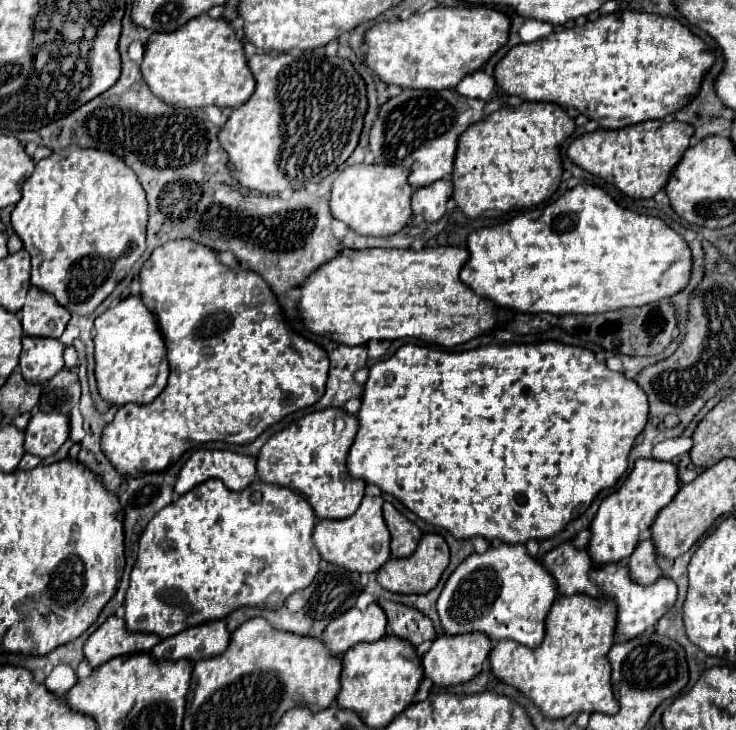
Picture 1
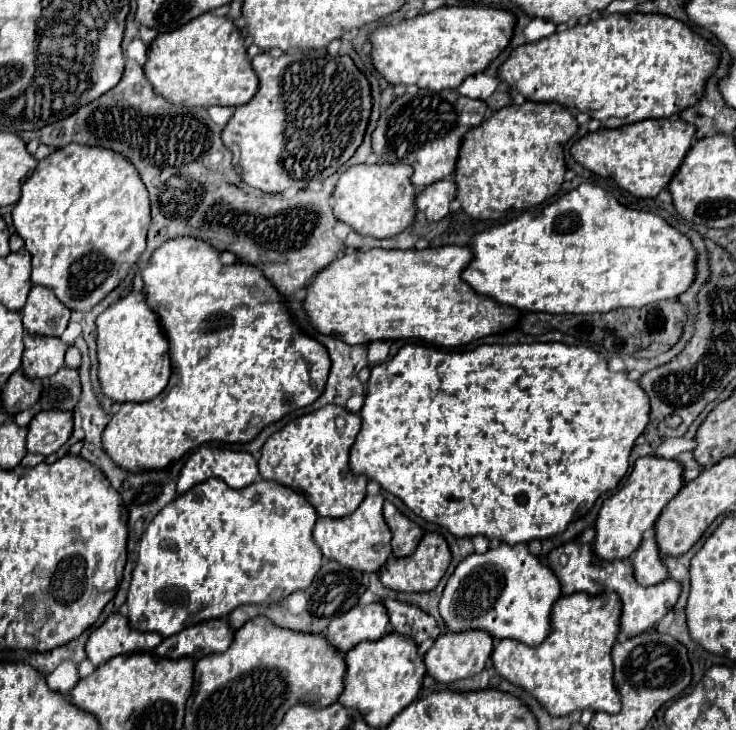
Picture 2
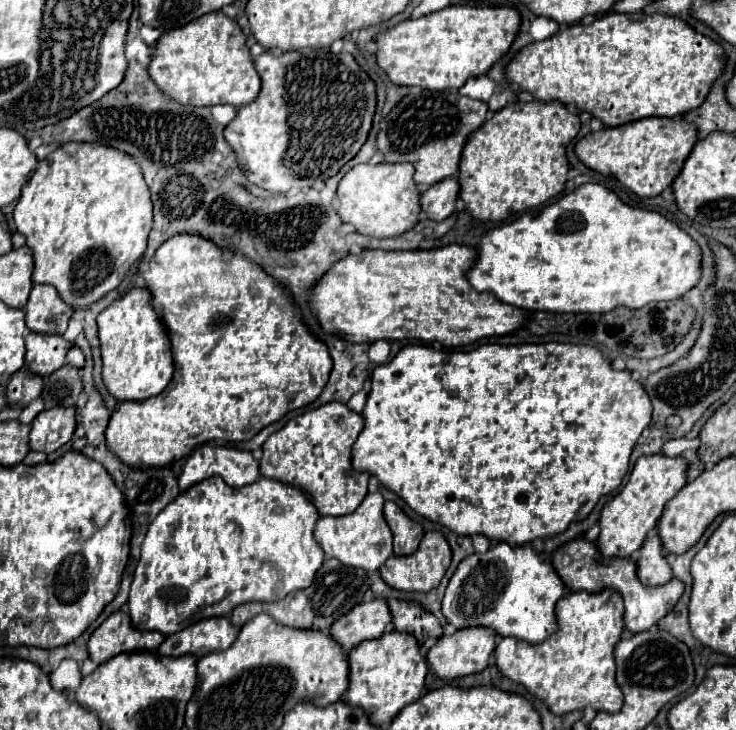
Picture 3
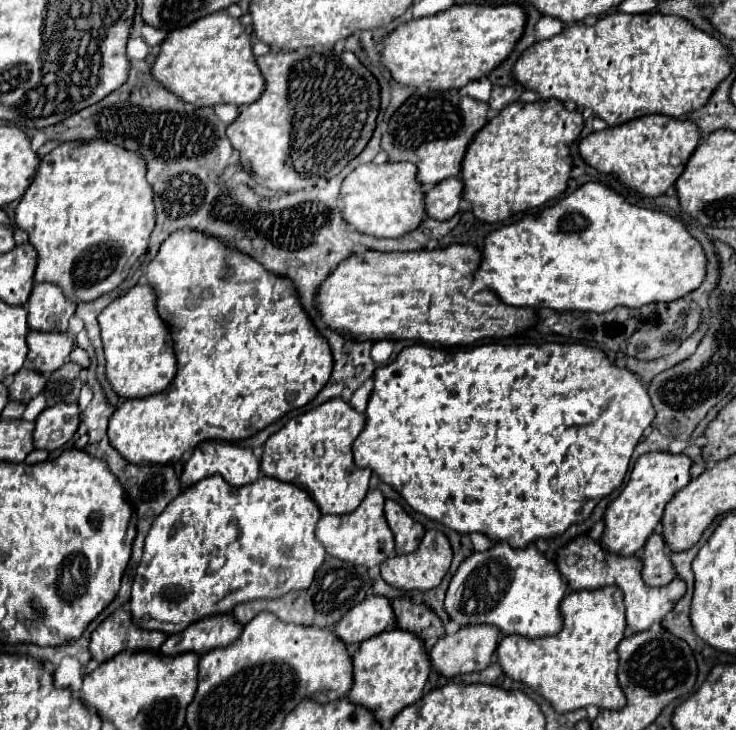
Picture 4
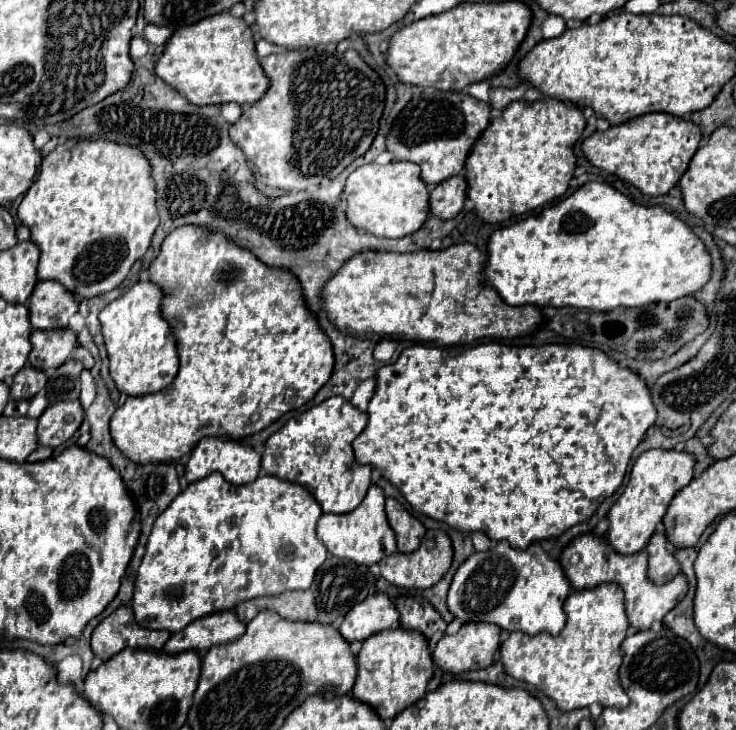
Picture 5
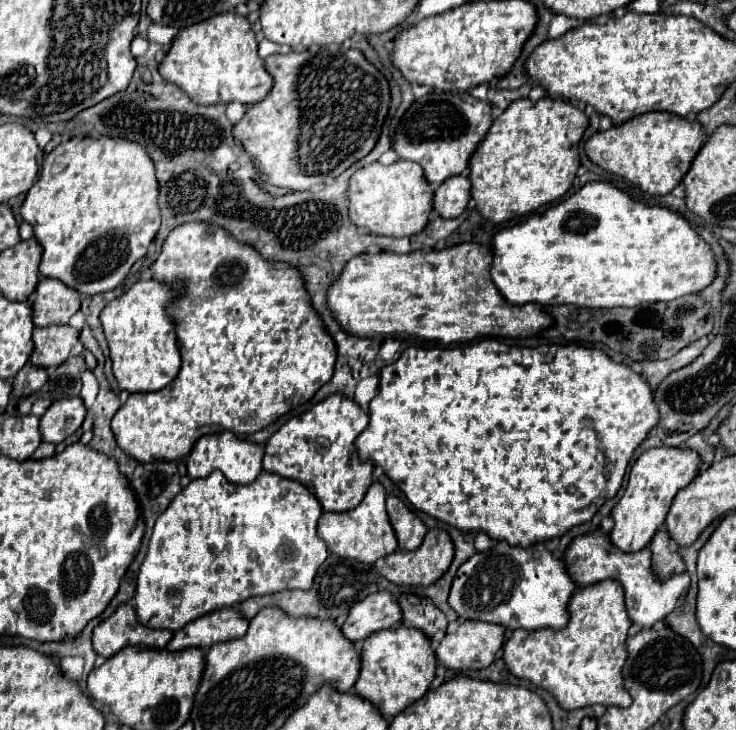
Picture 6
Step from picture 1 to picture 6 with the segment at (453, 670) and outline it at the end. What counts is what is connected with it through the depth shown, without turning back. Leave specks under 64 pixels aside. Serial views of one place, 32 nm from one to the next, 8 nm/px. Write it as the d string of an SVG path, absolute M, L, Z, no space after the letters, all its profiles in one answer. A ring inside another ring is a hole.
M466 620L454 634L446 634L436 648L438 662L452 670L486 668L506 642L506 628L500 624L480 624Z

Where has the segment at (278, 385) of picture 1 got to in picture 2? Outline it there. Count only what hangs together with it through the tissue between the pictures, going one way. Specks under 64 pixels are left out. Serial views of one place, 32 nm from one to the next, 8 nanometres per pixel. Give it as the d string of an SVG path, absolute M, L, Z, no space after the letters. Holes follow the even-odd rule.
M180 236L180 238L172 238L166 244L162 244L160 248L156 248L156 252L152 254L148 266L142 270L142 278L144 278L144 292L148 296L148 306L152 310L158 312L160 322L166 330L168 342L170 342L170 358L172 358L172 378L168 382L168 386L164 388L162 394L158 394L156 398L148 400L148 402L124 402L120 404L118 412L112 416L112 420L108 422L106 430L104 430L104 448L106 452L112 456L112 460L116 464L120 464L122 468L128 468L130 472L144 472L144 470L152 470L152 468L164 468L174 460L180 460L186 452L198 448L200 444L206 444L210 440L222 440L222 442L250 442L262 428L266 428L272 422L278 422L284 414L310 406L322 392L328 380L328 372L330 372L330 356L328 350L316 342L314 338L306 336L304 330L294 322L290 308L286 306L284 296L270 284L270 280L266 280L264 272L252 264L242 262L240 258L236 258L232 264L222 264L220 262L220 252L198 238L190 238L190 236Z

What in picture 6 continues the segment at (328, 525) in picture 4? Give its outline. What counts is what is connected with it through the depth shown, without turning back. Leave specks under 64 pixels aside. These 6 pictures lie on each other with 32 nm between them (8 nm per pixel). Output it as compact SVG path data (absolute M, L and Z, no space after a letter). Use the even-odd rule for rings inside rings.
M374 482L364 500L348 512L324 512L318 522L318 534L328 544L328 550L342 558L354 558L364 564L374 564L378 558L384 558L396 552L396 534L388 520L386 512L386 490L380 482Z

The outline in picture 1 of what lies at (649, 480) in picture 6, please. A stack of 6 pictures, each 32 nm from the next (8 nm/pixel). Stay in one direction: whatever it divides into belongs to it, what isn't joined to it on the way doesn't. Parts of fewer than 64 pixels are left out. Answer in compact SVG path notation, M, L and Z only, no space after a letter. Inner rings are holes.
M638 458L628 480L624 480L624 484L616 492L602 500L598 514L590 526L592 540L588 544L588 550L592 562L608 564L626 560L634 552L640 532L652 526L656 514L676 496L678 488L678 468L674 462Z

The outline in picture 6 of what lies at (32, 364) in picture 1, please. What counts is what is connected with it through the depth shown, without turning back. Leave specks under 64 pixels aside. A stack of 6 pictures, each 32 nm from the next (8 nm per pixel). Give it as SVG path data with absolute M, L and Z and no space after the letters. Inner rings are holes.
M48 326L48 328L34 328L34 352L30 362L42 368L54 368L62 364L68 356L72 346L78 342L80 330L72 326Z

